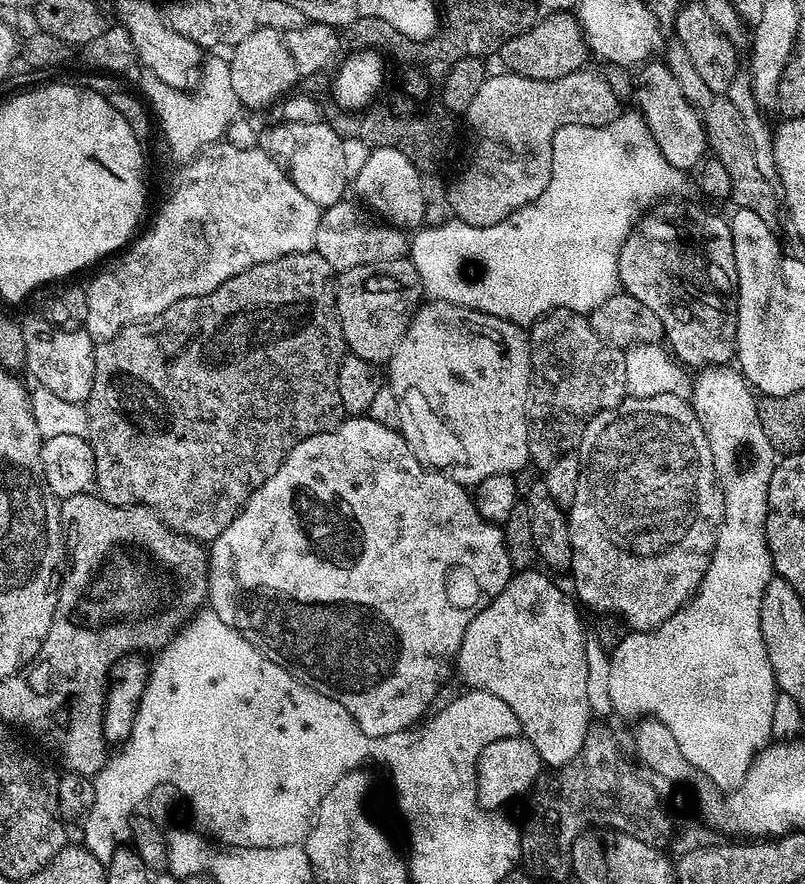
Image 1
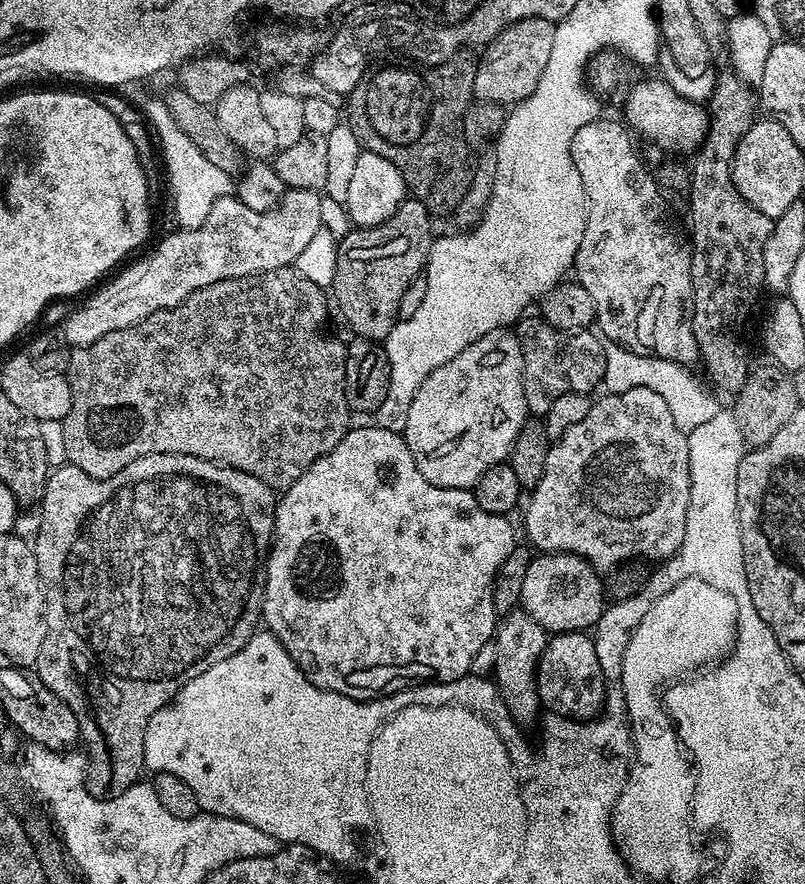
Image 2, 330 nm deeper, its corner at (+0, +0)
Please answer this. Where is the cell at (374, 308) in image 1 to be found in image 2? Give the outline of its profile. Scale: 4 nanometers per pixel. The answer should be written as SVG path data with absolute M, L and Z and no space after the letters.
M406 198L398 206L395 214L386 218L386 222L373 228L356 228L339 241L337 268L334 270L330 292L334 297L335 307L336 304L340 307L345 322L356 331L353 333L357 337L382 342L390 334L390 330L400 316L402 296L406 294L410 282L414 282L414 278L425 271L428 263L428 255L434 239L431 222L433 223L428 207L422 201Z

